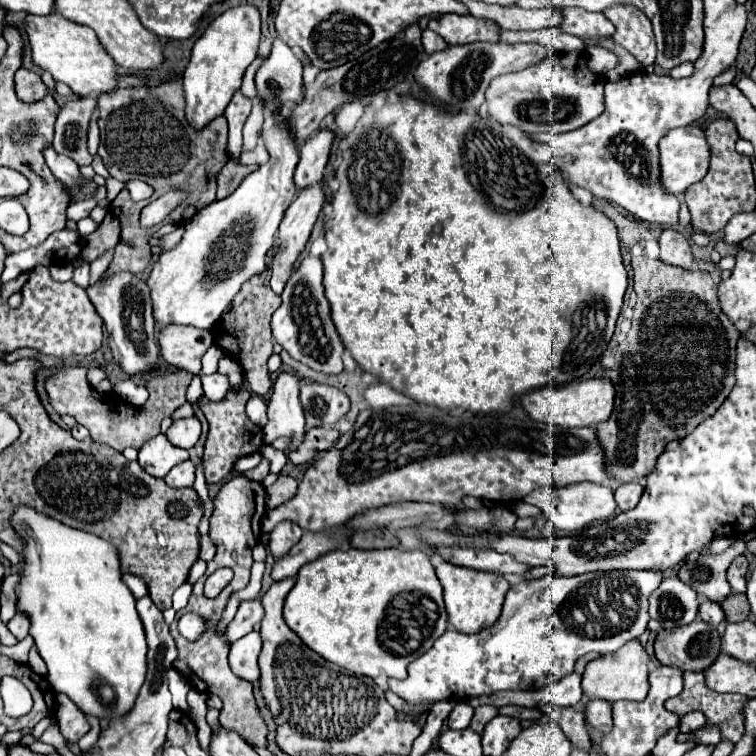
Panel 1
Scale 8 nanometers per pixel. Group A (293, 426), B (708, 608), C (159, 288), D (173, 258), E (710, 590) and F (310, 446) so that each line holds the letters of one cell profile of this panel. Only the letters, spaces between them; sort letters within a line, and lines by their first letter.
A
B
C D
E
F

